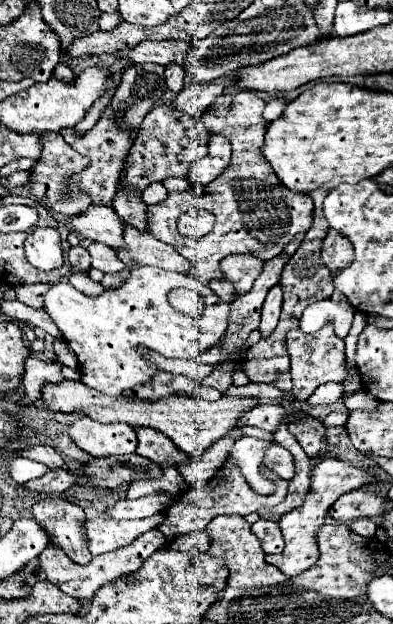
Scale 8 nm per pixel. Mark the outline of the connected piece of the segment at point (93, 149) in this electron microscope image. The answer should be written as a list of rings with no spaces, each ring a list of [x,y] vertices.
[[[134,64],[126,70],[128,72],[124,72],[122,82],[116,88],[110,104],[102,110],[100,120],[96,122],[96,126],[92,130],[84,132],[84,134],[78,134],[72,126],[60,130],[64,140],[70,146],[74,146],[74,150],[78,154],[90,158],[90,166],[76,172],[74,176],[70,176],[68,184],[74,184],[78,190],[86,192],[90,196],[92,204],[106,204],[108,206],[112,202],[112,198],[118,190],[118,182],[120,182],[120,174],[124,168],[126,154],[128,154],[130,146],[134,144],[134,140],[138,138],[144,116],[152,110],[154,104],[158,104],[158,100],[166,92],[164,66],[160,66],[160,64]]]

